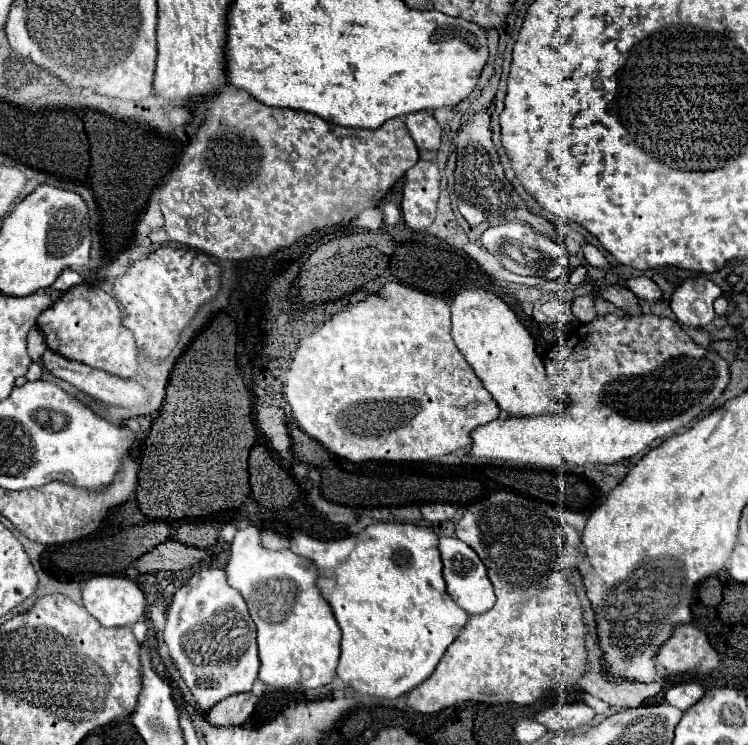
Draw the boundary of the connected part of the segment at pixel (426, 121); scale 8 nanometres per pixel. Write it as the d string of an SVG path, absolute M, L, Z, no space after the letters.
M417 112L413 116L407 116L405 120L409 134L419 150L427 152L439 152L441 146L441 128L435 122L431 112Z

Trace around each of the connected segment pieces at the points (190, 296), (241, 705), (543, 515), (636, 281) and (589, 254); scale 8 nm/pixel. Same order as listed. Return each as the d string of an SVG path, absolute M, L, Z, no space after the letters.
M161 246L147 258L135 260L129 272L115 280L113 296L123 304L123 324L135 334L137 346L145 348L145 354L153 360L169 356L197 308L217 294L221 270L211 257L193 248Z
M253 692L233 694L233 696L221 700L217 706L213 706L211 712L207 714L207 718L215 726L243 724L253 714L259 700L261 700L261 696L255 696Z
M495 492L467 508L455 534L459 540L467 542L487 566L497 602L489 612L469 618L469 624L447 648L433 676L407 694L409 706L421 714L435 714L443 708L469 700L493 704L535 704L559 686L577 684L585 676L589 660L589 650L585 646L587 626L583 622L583 610L575 586L569 580L577 566L585 562L577 530L545 502L515 492Z
M645 276L627 278L625 284L627 284L629 290L635 292L637 298L643 300L643 302L657 302L657 304L663 302L663 292L661 292L661 288L659 288L653 280L649 280L649 278L645 278Z
M585 244L583 246L583 252L585 252L585 258L591 266L597 266L597 268L607 268L607 260L603 258L603 254L593 246L593 244Z

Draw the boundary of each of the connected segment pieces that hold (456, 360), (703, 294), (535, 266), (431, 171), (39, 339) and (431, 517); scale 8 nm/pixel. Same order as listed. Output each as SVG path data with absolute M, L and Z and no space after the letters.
M395 280L367 300L335 314L311 336L305 336L293 356L285 386L291 418L305 424L303 432L321 442L331 454L353 464L427 462L457 450L468 450L469 432L495 420L499 408L457 350L449 334L449 318L451 312L445 300Z
M705 276L681 282L671 294L671 310L677 320L689 328L705 328L713 318L713 300L723 294L721 288Z
M507 222L495 228L489 228L481 236L483 246L509 270L521 276L541 276L547 280L557 280L565 272L569 272L569 254L567 250L541 234L537 234L529 224L519 224L519 222Z
M419 160L405 174L403 186L403 218L411 230L427 230L435 220L435 206L439 200L439 168L435 162Z
M33 326L31 330L29 330L29 338L27 338L27 350L29 350L29 356L37 362L43 354L45 354L45 350L47 350L47 342L45 342L45 336L43 336L43 332L37 328L37 326Z
M425 504L421 506L421 514L427 522L445 522L445 520L451 520L455 516L455 506L453 504Z

